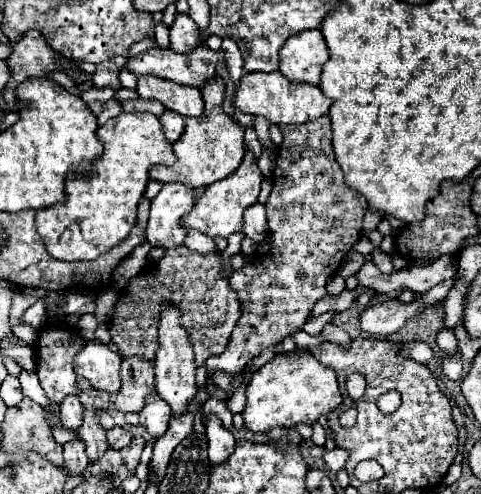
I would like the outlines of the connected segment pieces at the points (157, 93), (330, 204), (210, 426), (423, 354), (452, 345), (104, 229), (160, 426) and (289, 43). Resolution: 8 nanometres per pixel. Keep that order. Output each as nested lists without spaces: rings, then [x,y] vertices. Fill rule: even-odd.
[[[145,75],[137,81],[137,93],[141,99],[161,101],[167,109],[183,117],[201,117],[203,113],[203,99],[197,87],[179,85],[173,81]]]
[[[327,115],[301,123],[301,125],[279,125],[283,133],[283,143],[277,149],[275,171],[273,171],[273,191],[265,203],[267,223],[271,231],[273,247],[259,255],[255,261],[247,263],[243,269],[233,271],[229,285],[237,293],[241,301],[241,317],[231,333],[229,345],[225,353],[217,357],[209,357],[207,369],[217,371],[223,369],[227,373],[239,373],[245,365],[257,357],[263,349],[275,345],[285,335],[295,329],[301,329],[307,321],[313,305],[327,295],[325,283],[339,271],[343,259],[351,251],[351,245],[361,237],[361,221],[367,211],[367,201],[357,191],[349,189],[343,181],[343,171],[335,161],[331,149],[331,121]]]
[[[209,417],[205,423],[207,439],[209,439],[209,461],[211,465],[223,463],[235,449],[235,437],[231,431],[221,427],[221,421],[217,417]]]
[[[405,343],[403,345],[403,355],[411,357],[411,359],[423,363],[423,365],[429,365],[429,361],[433,359],[433,351],[423,343]]]
[[[443,329],[439,335],[437,335],[437,345],[439,349],[443,349],[447,355],[455,355],[457,353],[457,341],[455,341],[455,335],[453,333],[447,333],[449,329]]]
[[[121,113],[115,119],[109,119],[103,127],[97,129],[97,137],[103,143],[103,155],[95,163],[97,175],[89,177],[69,177],[65,183],[67,199],[65,203],[57,203],[49,209],[37,211],[35,225],[37,231],[49,251],[51,257],[59,261],[93,261],[101,253],[107,253],[113,249],[113,245],[119,245],[129,231],[133,229],[137,221],[137,203],[141,201],[145,187],[149,183],[149,169],[157,163],[161,165],[173,165],[175,163],[175,153],[171,149],[171,143],[165,139],[161,123],[157,117],[149,113]]]
[[[153,395],[145,401],[145,407],[141,409],[139,417],[141,417],[141,425],[147,429],[147,433],[157,439],[167,431],[167,425],[171,419],[171,409],[159,395]]]
[[[319,29],[291,35],[279,51],[279,71],[297,83],[319,85],[323,63],[327,61],[327,45]]]

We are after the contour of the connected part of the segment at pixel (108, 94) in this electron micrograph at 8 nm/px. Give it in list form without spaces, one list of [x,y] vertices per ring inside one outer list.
[[[91,87],[89,91],[85,91],[83,95],[81,95],[81,99],[85,101],[85,103],[91,103],[91,101],[101,101],[101,103],[105,103],[105,101],[109,101],[111,97],[113,97],[113,89],[95,89],[95,87]]]

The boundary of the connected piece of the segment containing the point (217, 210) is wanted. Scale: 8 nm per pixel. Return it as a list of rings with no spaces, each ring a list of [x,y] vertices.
[[[245,151],[245,157],[243,157],[243,163],[239,165],[239,169],[235,169],[229,177],[209,185],[205,195],[201,195],[199,201],[195,203],[195,207],[191,209],[191,213],[181,219],[181,225],[185,229],[197,229],[209,237],[227,239],[233,233],[241,233],[243,231],[243,211],[247,207],[251,207],[253,203],[257,203],[257,197],[261,191],[261,179],[263,177],[257,167],[257,157],[251,151]]]

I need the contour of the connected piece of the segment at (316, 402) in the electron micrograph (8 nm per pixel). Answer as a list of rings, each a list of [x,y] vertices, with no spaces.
[[[309,351],[293,357],[275,357],[251,375],[245,389],[247,405],[243,409],[245,427],[253,433],[267,433],[273,427],[295,427],[297,423],[315,423],[319,415],[329,413],[341,403],[337,377],[333,369],[321,365]]]

